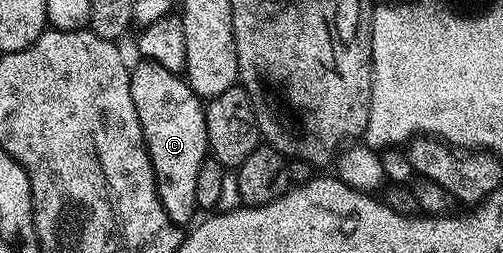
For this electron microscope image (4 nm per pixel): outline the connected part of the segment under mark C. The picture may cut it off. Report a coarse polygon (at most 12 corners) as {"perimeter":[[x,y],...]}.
{"perimeter":[[140,59],[129,94],[171,221],[199,208],[205,104],[180,73]]}

